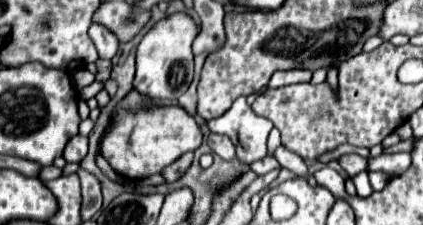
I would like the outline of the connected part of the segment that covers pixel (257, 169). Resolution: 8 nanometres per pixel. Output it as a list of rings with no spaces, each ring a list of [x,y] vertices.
[[[270,155],[264,157],[264,159],[260,159],[260,161],[254,161],[254,163],[250,165],[250,169],[252,169],[256,175],[264,175],[264,173],[276,169],[276,167],[280,167],[280,165],[278,165],[278,161],[276,161],[274,157],[270,157]]]

